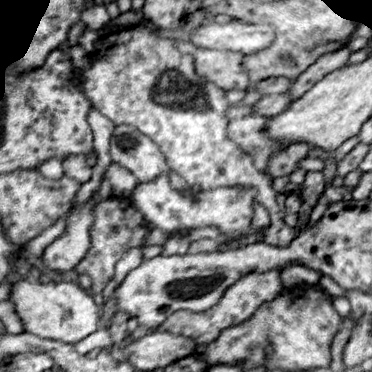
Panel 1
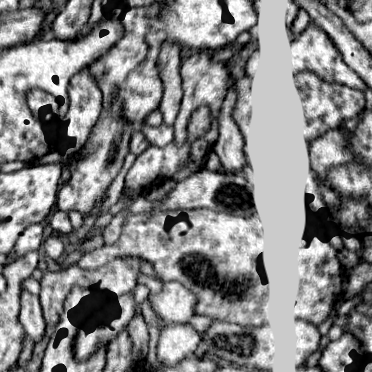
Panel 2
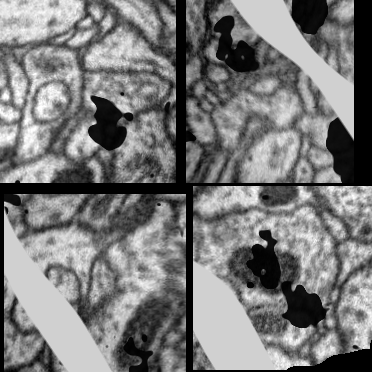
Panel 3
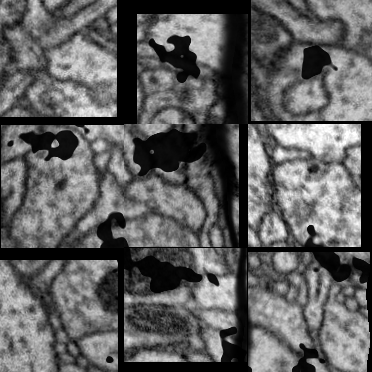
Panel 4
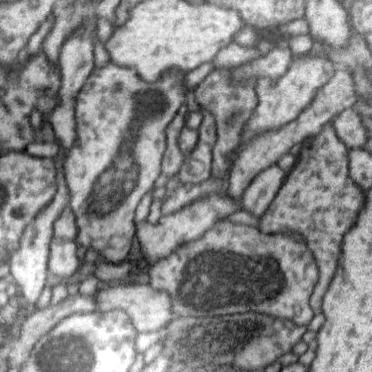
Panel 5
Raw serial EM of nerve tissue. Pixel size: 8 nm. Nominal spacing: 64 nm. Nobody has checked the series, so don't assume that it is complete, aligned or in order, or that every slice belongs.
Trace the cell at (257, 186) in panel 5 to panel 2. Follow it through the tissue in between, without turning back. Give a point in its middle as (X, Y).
(230, 150)

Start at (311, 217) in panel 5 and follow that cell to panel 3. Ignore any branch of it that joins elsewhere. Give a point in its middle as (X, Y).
(148, 162)

